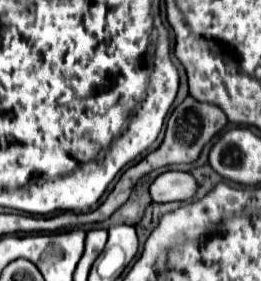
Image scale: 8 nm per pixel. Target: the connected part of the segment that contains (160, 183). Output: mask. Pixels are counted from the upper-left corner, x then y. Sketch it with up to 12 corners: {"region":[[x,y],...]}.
{"region":[[164,172],[150,184],[152,202],[184,202],[196,192],[188,172]]}

